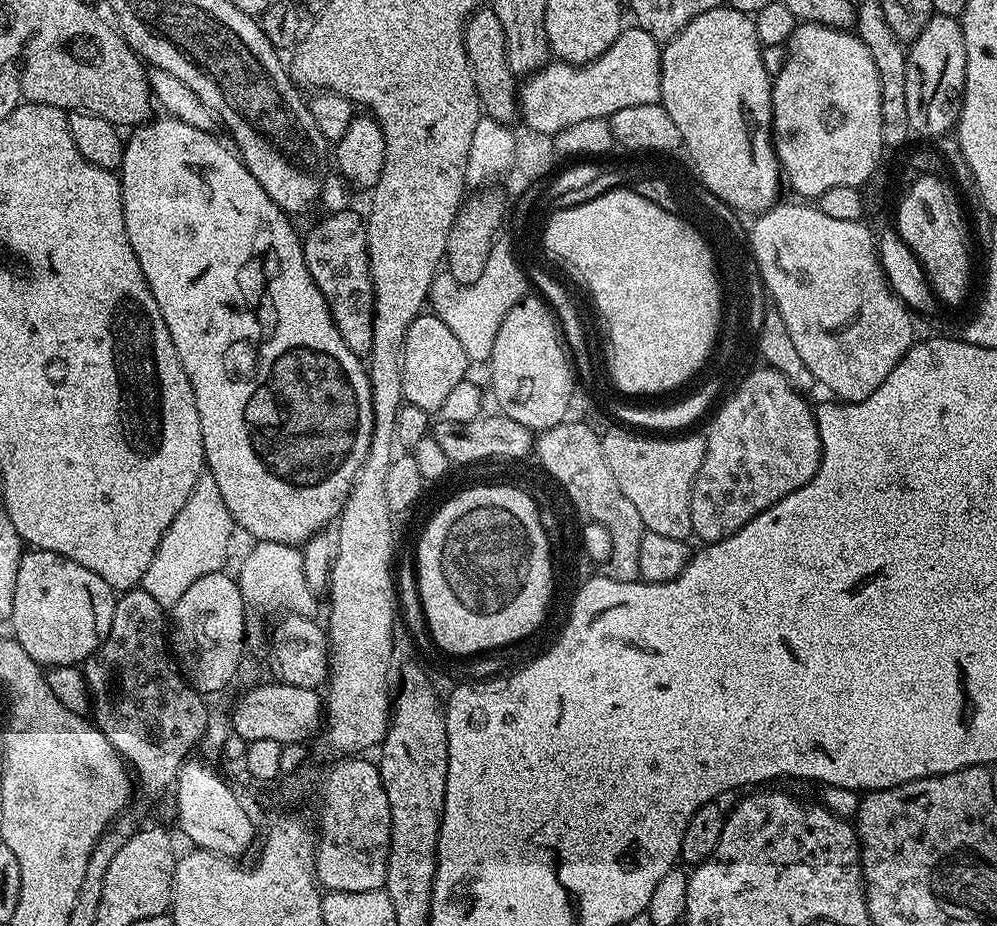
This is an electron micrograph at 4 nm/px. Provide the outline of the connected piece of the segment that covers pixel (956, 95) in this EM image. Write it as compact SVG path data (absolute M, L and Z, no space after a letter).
M933 15L930 22L918 38L911 41L907 49L906 66L906 111L910 114L910 126L919 136L940 136L943 132L951 133L960 118L960 107L964 101L964 83L966 82L966 46L961 21L955 16Z

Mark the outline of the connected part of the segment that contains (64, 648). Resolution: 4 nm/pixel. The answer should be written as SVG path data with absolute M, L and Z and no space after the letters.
M25 551L14 582L11 635L41 666L83 665L107 640L117 599L117 593L94 570L53 552Z

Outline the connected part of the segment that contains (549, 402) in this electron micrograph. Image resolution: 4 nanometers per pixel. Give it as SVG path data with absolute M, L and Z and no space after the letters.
M528 294L517 302L502 318L498 338L494 338L492 367L492 396L501 413L514 422L532 429L533 433L565 423L568 407L572 404L574 369L561 337L552 309L539 295Z

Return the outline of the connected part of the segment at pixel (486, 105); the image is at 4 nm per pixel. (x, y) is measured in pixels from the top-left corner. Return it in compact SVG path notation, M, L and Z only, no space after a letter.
M481 6L464 23L464 49L468 55L468 65L474 78L476 93L480 99L483 115L499 124L511 125L520 110L518 80L513 76L506 54L506 30L498 22L498 14L490 6Z

